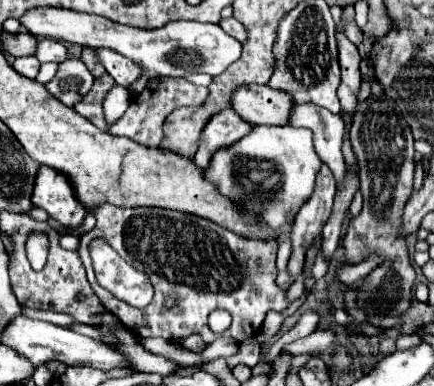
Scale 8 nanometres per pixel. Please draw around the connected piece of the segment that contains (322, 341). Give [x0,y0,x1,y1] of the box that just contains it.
[282,330,337,355]

